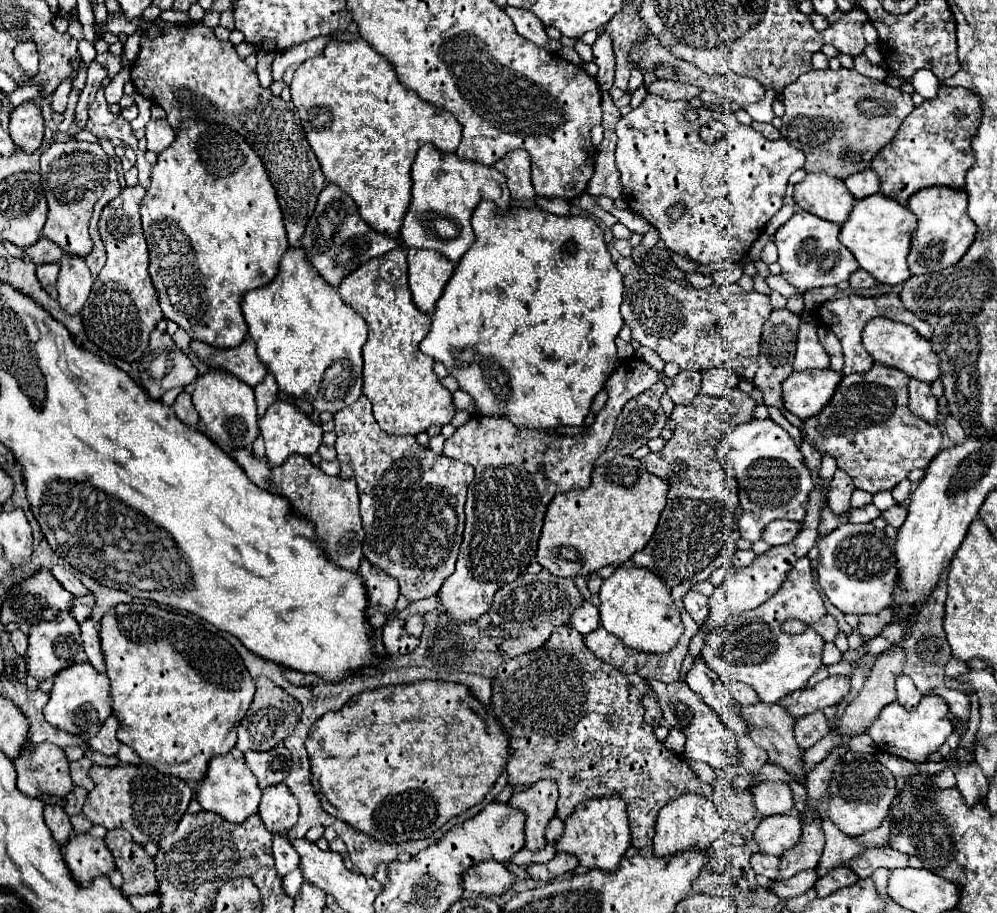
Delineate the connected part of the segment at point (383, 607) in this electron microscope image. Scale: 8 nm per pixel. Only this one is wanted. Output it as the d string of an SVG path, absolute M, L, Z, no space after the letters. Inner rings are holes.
M367 559L361 561L359 573L363 575L367 587L369 615L373 613L391 615L395 611L395 603L399 597L399 583L381 569L375 569Z

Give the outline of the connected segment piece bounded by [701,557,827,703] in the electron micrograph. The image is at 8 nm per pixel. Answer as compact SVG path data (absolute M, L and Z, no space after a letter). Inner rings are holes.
M801 557L789 571L783 587L757 609L745 611L715 631L711 631L701 649L701 659L705 665L719 675L727 685L731 681L745 683L755 689L763 703L777 703L781 697L807 687L807 679L821 667L823 639L811 629L811 623L825 615L823 599L819 597L809 559ZM787 619L799 619L809 623L809 629L801 635L787 635L781 631L781 623Z

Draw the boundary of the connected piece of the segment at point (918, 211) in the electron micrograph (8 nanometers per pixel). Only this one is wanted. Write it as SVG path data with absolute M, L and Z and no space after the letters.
M931 187L915 193L907 207L917 217L917 227L911 237L909 271L911 275L927 275L955 265L971 247L975 239L975 223L967 215L967 193L947 187Z

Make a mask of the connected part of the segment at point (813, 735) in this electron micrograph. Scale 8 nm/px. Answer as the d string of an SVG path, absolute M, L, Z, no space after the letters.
M823 711L809 713L809 715L795 721L795 739L801 749L815 745L827 733L829 733L829 727L827 727L827 719L825 719Z

